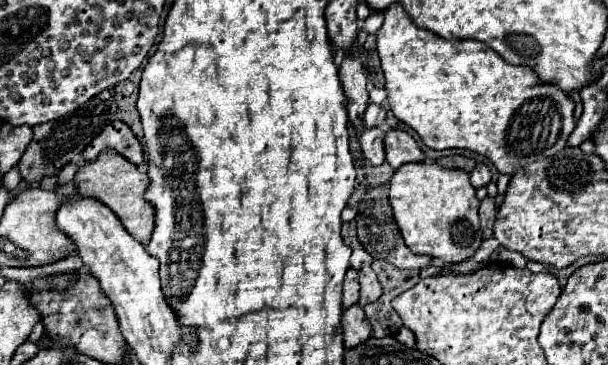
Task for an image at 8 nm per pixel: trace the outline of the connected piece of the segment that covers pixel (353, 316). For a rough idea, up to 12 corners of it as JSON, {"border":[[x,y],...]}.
{"border":[[360,306],[342,312],[344,346],[370,338],[372,328]]}

